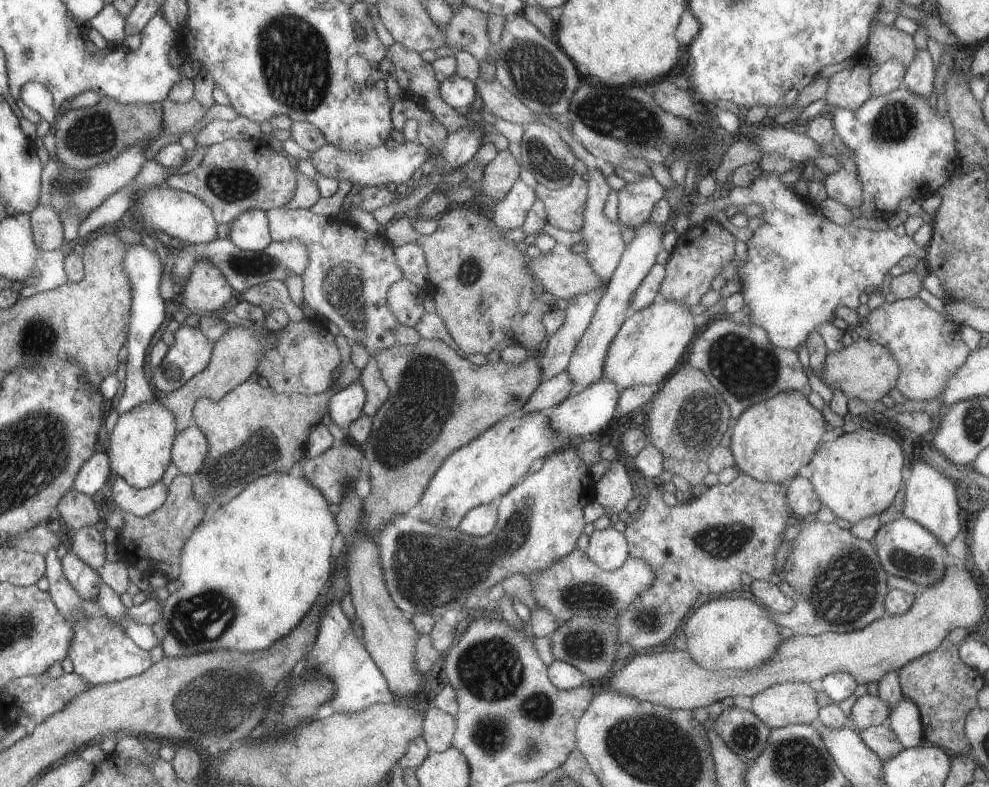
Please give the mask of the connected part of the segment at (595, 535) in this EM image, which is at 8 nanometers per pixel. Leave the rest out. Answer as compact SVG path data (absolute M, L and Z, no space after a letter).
M612 527L602 531L595 530L589 536L589 548L586 554L605 571L620 568L630 556L625 536Z

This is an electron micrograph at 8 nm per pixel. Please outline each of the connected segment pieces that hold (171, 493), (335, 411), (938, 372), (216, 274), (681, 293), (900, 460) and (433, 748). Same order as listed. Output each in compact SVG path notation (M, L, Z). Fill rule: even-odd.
M180 475L173 479L167 489L167 500L162 507L157 508L148 516L137 517L130 513L124 513L118 506L107 500L102 506L103 515L109 512L122 513L125 516L125 526L119 529L117 546L122 561L137 566L144 574L150 576L159 572L169 581L179 578L181 575L181 555L186 541L193 535L196 527L209 513L207 508L194 499L192 484L195 477Z
M358 380L331 397L328 414L331 421L346 433L347 428L363 414L366 402L367 394Z
M919 296L883 303L872 309L865 319L867 338L885 346L895 356L900 374L895 387L910 400L934 400L944 392L950 377L967 361L971 350L960 334L960 326L948 320L943 314L932 310Z
M206 259L195 264L184 288L178 293L183 311L188 314L218 312L230 296L232 284L220 268Z
M712 218L690 227L686 233L679 236L676 248L665 264L667 275L659 288L661 299L688 306L698 304L711 289L710 283L719 274L722 265L735 258L735 244L736 237Z
M867 429L843 434L831 441L824 441L815 458L807 466L806 475L810 479L822 506L827 506L836 517L848 520L855 525L864 519L880 516L894 502L899 494L902 484L902 466L904 466L904 452L898 442L894 442L890 436Z
M430 704L423 716L422 738L432 753L439 753L454 744L455 719L436 706Z

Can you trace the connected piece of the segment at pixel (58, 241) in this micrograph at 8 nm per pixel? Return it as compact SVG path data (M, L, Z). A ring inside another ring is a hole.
M38 206L31 210L32 228L34 229L34 241L44 251L55 251L65 248L63 224L53 208Z

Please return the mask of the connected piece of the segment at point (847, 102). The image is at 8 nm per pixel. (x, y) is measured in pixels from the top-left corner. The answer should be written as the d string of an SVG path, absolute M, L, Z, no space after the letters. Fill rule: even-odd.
M860 61L844 68L827 80L824 96L827 108L858 110L870 98L870 72Z

